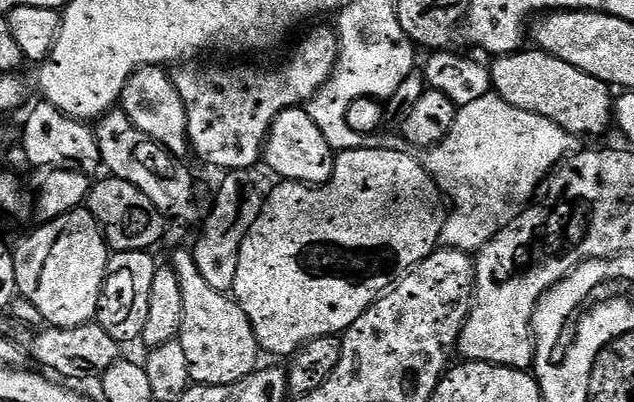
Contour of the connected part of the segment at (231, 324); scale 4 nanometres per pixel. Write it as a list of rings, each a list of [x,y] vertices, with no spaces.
[[[188,248],[174,251],[171,267],[177,272],[179,287],[183,291],[179,340],[187,355],[190,382],[198,385],[230,385],[258,368],[259,346],[255,331],[236,300],[222,290],[211,287],[207,279],[199,275],[199,267],[195,267],[193,254]]]

